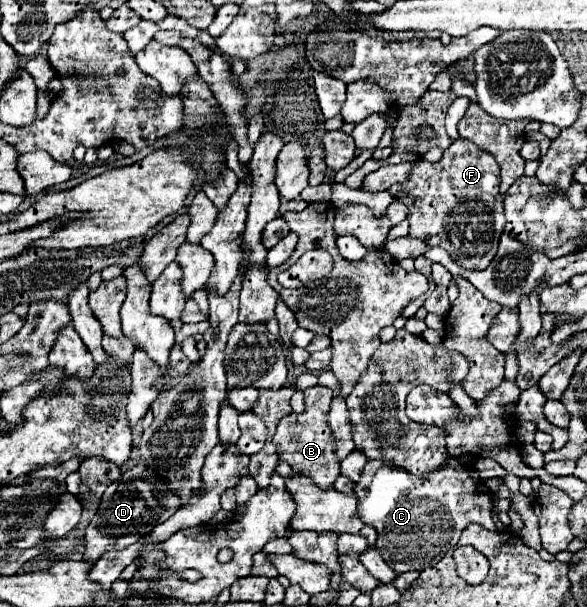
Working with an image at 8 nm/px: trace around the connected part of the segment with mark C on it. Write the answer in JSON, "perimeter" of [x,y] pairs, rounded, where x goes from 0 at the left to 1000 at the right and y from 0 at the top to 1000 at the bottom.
{"perimeter":[[[765,755],[765,761],[738,778],[731,787],[710,787],[690,778],[680,768],[656,764],[652,758],[632,758],[622,764],[615,791],[605,797],[605,817],[612,824],[612,850],[618,860],[632,863],[642,873],[639,903],[649,909],[652,923],[676,942],[697,939],[724,939],[741,932],[744,923],[772,900],[779,900],[782,880],[799,863],[813,860],[823,870],[843,873],[836,853],[836,811],[826,801],[826,791],[813,781],[809,771],[785,764],[779,755]]]}

